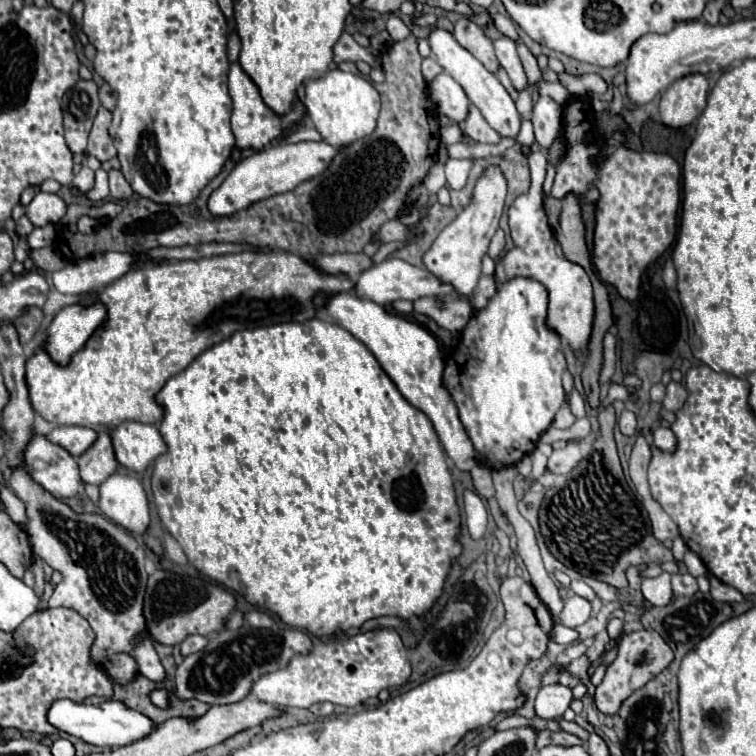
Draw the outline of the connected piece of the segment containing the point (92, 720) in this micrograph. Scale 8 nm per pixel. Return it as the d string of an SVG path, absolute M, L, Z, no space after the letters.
M55 699L47 711L47 721L53 725L57 731L75 735L83 739L85 743L97 745L97 747L123 747L129 745L147 733L151 733L153 723L145 715L141 715L135 709L125 707L121 701L103 701L99 705L89 705L89 703L77 703L71 699Z

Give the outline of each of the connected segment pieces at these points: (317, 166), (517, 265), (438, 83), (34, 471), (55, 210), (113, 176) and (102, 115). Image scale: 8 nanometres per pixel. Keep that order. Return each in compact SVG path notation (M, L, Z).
M325 141L313 143L283 143L275 147L263 149L263 153L253 153L251 157L239 161L233 171L223 179L223 183L209 195L207 209L215 217L233 215L263 197L271 197L275 193L287 193L287 189L295 189L299 181L307 181L307 177L315 177L315 173L323 173L327 169L327 161L335 157L335 147Z
M533 143L531 147L521 145L521 153L529 161L531 169L531 189L527 195L521 195L513 201L509 209L509 227L511 227L511 237L515 241L515 249L505 253L497 261L497 281L505 281L511 277L531 277L543 283L549 289L549 317L547 325L555 329L577 353L587 353L587 337L591 335L591 325L593 325L593 289L587 273L579 269L579 265L571 265L571 261L559 257L555 253L555 235L553 229L547 223L547 215L543 209L543 195L541 187L545 181L545 171L547 171L547 153L539 143Z
M441 73L433 81L429 81L429 97L441 115L453 119L455 123L465 121L469 111L469 99L463 87L451 75Z
M35 435L25 449L27 471L59 499L75 497L81 487L77 461L59 445Z
M39 191L27 205L27 217L35 227L45 227L55 219L63 219L65 211L67 203L57 193L45 193L45 191Z
M115 169L109 171L109 187L111 187L111 197L115 201L125 201L125 199L129 199L133 195L131 185L125 181L121 171L115 171Z
M99 109L95 121L93 121L93 129L89 133L89 147L87 153L95 155L101 163L109 161L117 155L117 149L109 137L109 125L111 125L111 113L107 109Z

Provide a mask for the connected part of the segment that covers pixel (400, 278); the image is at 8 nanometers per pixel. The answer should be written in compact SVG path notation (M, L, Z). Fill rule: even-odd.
M387 257L385 261L371 265L369 269L365 269L357 277L353 293L361 299L369 299L369 301L375 301L379 305L389 305L397 299L415 301L419 297L451 295L451 289L447 289L447 285L439 285L439 281L435 281L435 277L431 277L431 273L427 273L423 267L413 267L413 265L409 265L409 263L405 263L403 259L397 259L397 257Z

